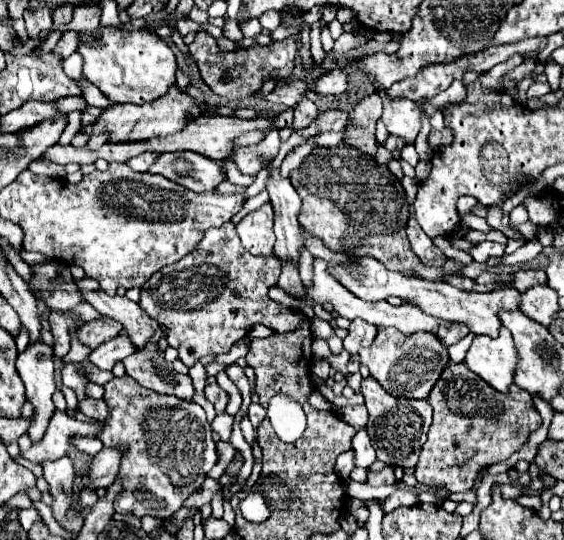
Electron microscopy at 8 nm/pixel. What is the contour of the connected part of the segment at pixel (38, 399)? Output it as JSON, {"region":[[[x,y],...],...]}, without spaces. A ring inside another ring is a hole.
{"region":[[[29,343],[23,353],[17,357],[17,371],[23,379],[27,401],[35,407],[35,427],[29,435],[33,441],[39,441],[47,429],[51,415],[55,413],[53,393],[55,393],[55,363],[53,349],[45,343]]]}

